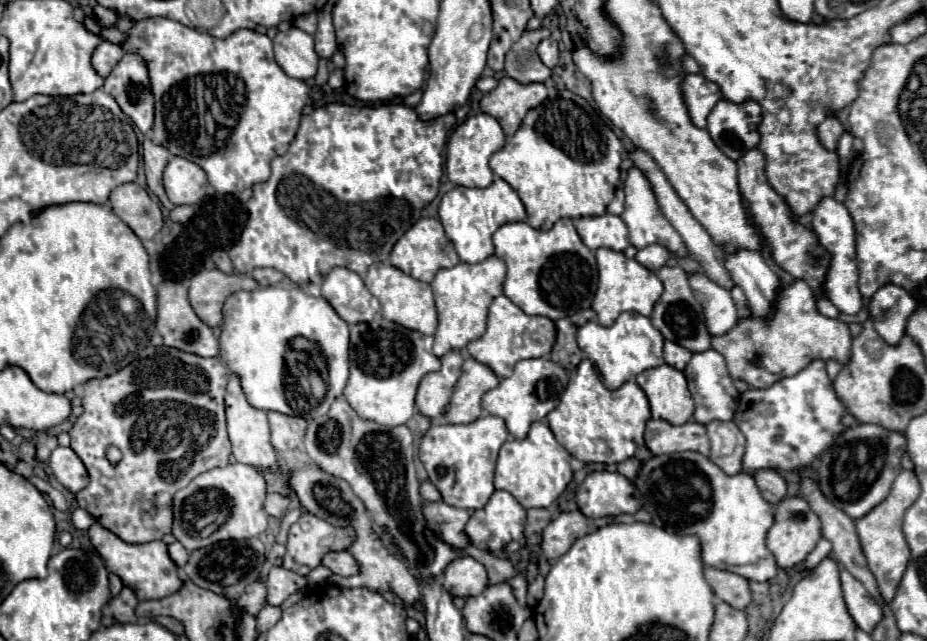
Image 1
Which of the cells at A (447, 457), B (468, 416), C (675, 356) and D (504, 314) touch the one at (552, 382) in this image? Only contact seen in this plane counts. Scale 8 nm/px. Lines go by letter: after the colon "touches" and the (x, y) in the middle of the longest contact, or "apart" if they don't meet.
A: touches (503, 421)
B: touches (490, 389)
C: apart
D: touches (523, 359)

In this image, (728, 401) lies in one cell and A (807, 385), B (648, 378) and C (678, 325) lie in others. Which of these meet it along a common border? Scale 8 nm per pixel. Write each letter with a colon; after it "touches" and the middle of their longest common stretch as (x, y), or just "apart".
A: touches (736, 406)
B: touches (689, 393)
C: touches (701, 351)

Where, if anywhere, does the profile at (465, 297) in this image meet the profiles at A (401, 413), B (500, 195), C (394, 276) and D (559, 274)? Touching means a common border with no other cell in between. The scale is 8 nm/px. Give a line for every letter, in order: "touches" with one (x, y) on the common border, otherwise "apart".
A: touches (432, 349)
B: touches (478, 261)
C: touches (435, 307)
D: touches (506, 270)

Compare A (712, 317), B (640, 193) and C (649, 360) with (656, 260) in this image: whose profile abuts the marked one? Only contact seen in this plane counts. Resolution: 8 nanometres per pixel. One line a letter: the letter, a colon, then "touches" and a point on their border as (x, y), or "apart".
A: apart
B: touches (657, 243)
C: apart

